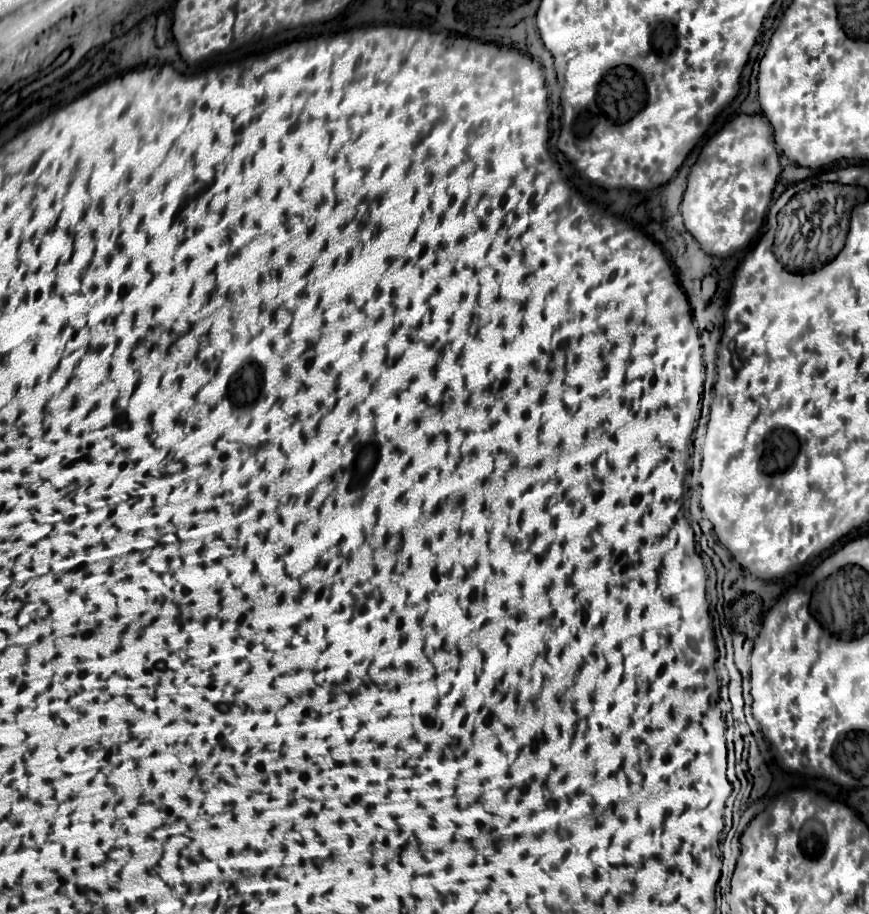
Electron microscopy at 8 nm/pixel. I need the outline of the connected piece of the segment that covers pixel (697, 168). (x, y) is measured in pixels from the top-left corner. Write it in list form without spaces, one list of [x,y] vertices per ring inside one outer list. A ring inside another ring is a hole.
[[[761,114],[737,116],[703,146],[699,160],[691,168],[679,206],[685,228],[707,254],[719,258],[733,256],[760,234],[779,174],[779,154],[767,118]]]

